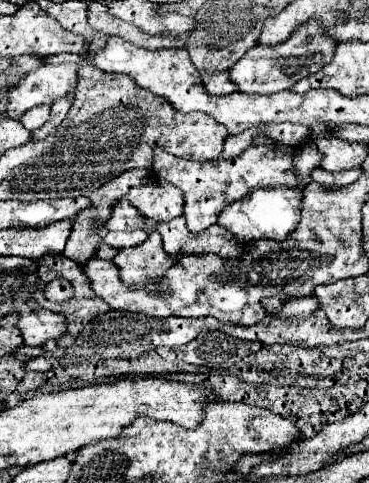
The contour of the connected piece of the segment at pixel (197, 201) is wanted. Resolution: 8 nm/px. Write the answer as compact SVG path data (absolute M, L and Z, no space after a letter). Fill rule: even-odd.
M270 143L270 145L250 145L242 155L234 159L218 159L218 161L186 161L166 153L162 147L154 147L152 173L160 179L166 179L178 185L184 193L184 219L188 231L202 233L210 225L216 223L220 211L230 203L244 199L254 187L298 187L302 183L300 177L294 175L294 147Z

